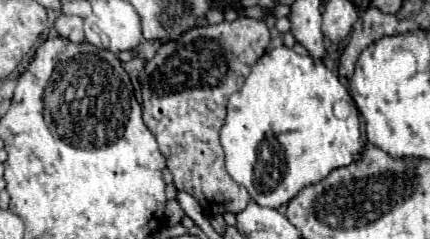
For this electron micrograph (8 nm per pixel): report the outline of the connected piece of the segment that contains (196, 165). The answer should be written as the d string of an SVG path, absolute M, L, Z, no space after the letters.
M241 17L237 21L223 21L219 25L201 25L187 31L177 43L159 47L157 55L145 65L139 75L143 95L143 121L153 131L161 153L167 159L167 169L173 175L173 183L179 191L195 195L207 215L217 213L241 213L251 201L245 187L235 183L227 169L225 157L219 143L219 131L225 123L229 95L241 89L253 63L265 53L269 45L269 29L263 21Z

